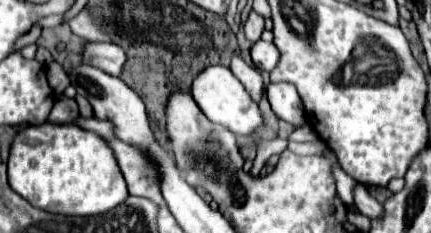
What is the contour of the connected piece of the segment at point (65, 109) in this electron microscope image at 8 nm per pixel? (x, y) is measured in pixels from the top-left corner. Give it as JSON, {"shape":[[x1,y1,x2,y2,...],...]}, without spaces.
{"shape":[[61,96,55,102,55,106,53,106,53,110,51,110,51,114,49,114,47,120,53,122,53,124,69,124,69,122,73,122,75,116,79,116,75,100,71,100,67,96]]}

